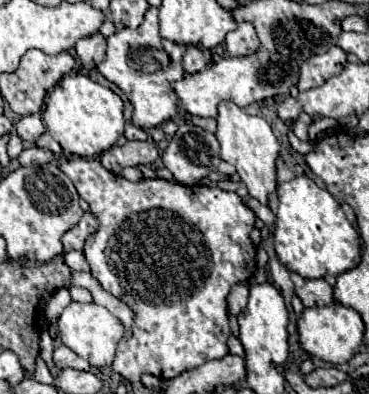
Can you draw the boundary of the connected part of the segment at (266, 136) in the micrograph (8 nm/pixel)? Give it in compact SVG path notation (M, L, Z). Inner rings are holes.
M222 101L218 105L218 129L216 139L220 141L220 157L232 163L248 187L250 195L260 203L268 203L268 193L276 187L276 157L280 153L280 145L270 129L270 125L262 117L252 117L244 113L236 103Z

